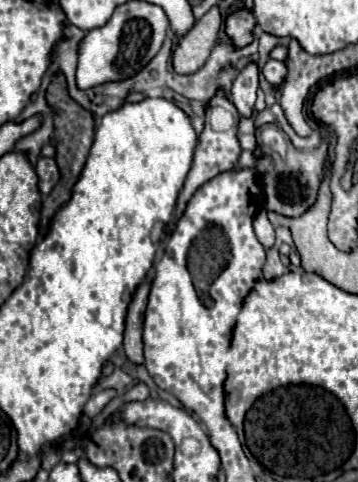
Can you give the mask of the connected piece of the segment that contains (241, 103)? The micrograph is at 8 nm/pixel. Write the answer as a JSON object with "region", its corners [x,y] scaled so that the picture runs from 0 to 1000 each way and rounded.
{"region":[[[701,127],[668,147],[668,156],[656,160],[645,189],[640,189],[640,205],[673,239],[696,243],[707,234],[718,185],[723,185],[723,139],[718,139],[718,131]]]}

